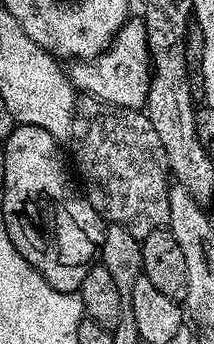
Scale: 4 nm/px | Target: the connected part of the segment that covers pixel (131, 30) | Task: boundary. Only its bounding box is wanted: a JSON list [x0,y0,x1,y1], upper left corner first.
[66,17,150,110]

